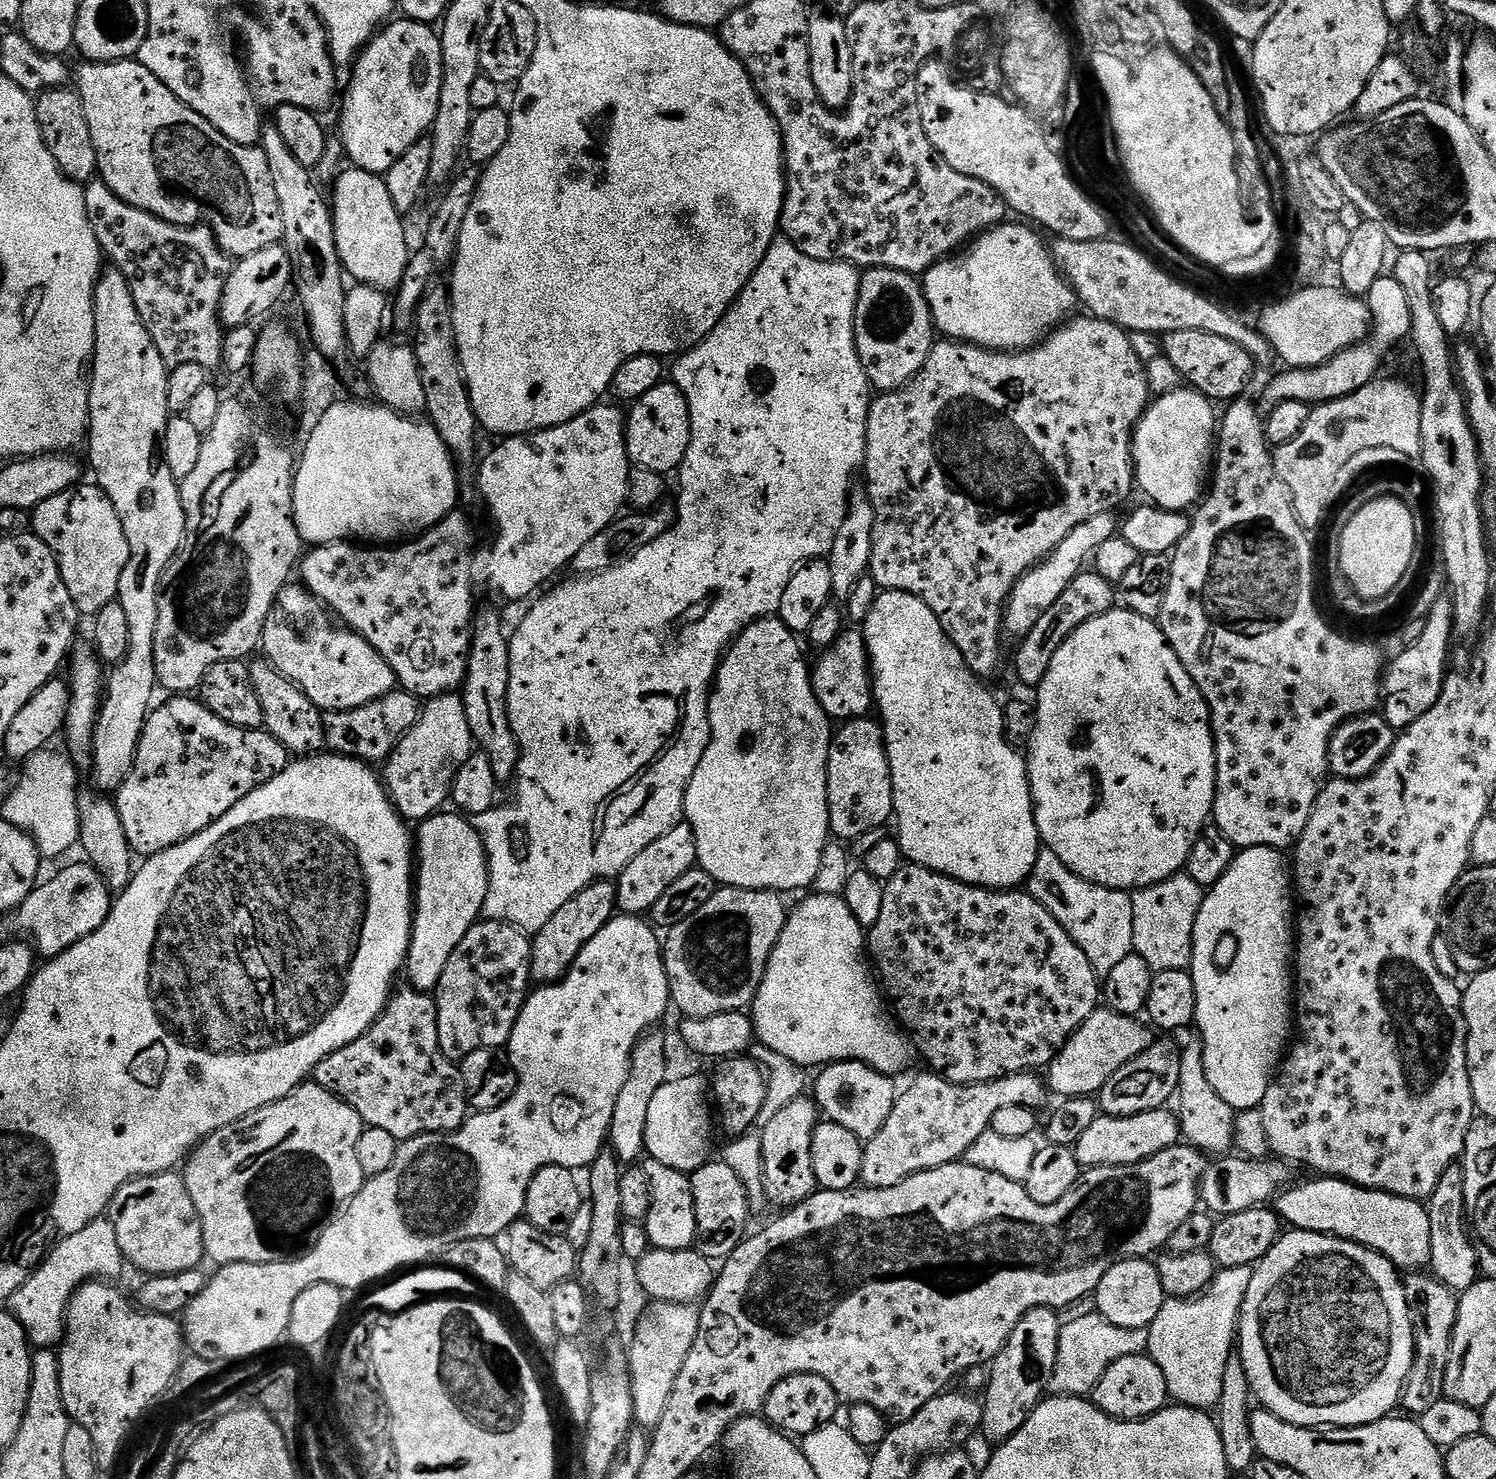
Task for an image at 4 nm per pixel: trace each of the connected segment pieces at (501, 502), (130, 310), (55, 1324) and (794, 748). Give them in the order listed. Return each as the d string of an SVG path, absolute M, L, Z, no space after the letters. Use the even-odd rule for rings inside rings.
M601 402L595 404L593 408L588 408L582 414L578 414L578 418L565 424L559 424L541 432L534 432L530 436L509 436L501 439L497 443L500 445L485 460L483 457L479 461L480 496L488 503L488 512L492 515L493 522L500 527L496 532L496 541L493 542L492 549L476 549L476 532L472 529L471 522L463 516L463 511L457 510L442 522L434 525L429 532L401 543L399 546L361 546L356 542L341 542L309 547L303 553L298 565L299 579L341 625L351 628L353 632L366 638L366 642L370 642L370 646L374 646L374 650L378 650L378 654L382 654L382 658L386 658L390 670L394 670L399 687L403 691L417 698L431 698L455 693L463 685L464 675L468 669L468 655L472 649L472 626L478 611L476 588L493 588L498 595L505 596L508 600L524 600L531 592L539 593L545 587L543 584L555 572L560 572L563 568L567 569L571 565L574 554L578 554L578 550L582 550L582 546L586 546L586 542L590 542L590 538L602 534L602 530L606 530L606 526L610 526L625 511L628 503L628 474L630 471L628 433L625 413L623 411L620 413L615 407L619 408L615 403Z
M105 267L96 280L94 290L94 352L88 380L86 449L92 472L96 475L95 483L108 495L110 502L114 502L114 510L118 510L118 518L122 518L122 530L126 530L126 542L130 542L130 562L126 562L126 570L122 570L122 578L118 582L118 599L126 613L130 630L130 650L126 650L126 658L107 673L102 703L96 713L90 775L91 787L100 794L114 794L126 782L126 778L130 778L144 723L157 699L154 630L158 630L158 590L162 574L180 553L186 534L186 514L182 510L180 486L170 474L170 466L166 466L162 447L170 419L166 402L169 371L162 354L158 354L158 346L154 346L154 338L150 338L150 330L146 330L142 322L142 314L138 314L138 306L134 306L130 282L122 278L122 270Z
M101 1218L90 1222L90 1226L78 1230L78 1234L70 1234L70 1238L60 1241L44 1261L10 1294L6 1308L26 1330L26 1338L33 1349L55 1349L64 1339L64 1317L68 1315L68 1303L74 1293L89 1282L116 1282L126 1269L126 1261L122 1250L118 1250L118 1234L114 1234L114 1222Z
M779 618L756 620L753 624L745 626L744 629L741 630L740 635L728 645L728 651L720 657L720 666L716 669L716 678L708 697L708 721L710 722L712 737L706 746L706 754L702 754L702 762L698 762L698 770L694 770L694 778L690 778L690 786L686 790L686 798L684 799L684 820L694 830L697 865L703 868L706 874L710 874L714 877L717 885L725 888L749 888L750 890L758 890L759 892L779 892L781 894L796 892L799 888L811 889L818 876L819 867L822 864L824 848L830 843L830 814L828 813L828 755L830 754L830 746L832 745L832 737L834 735L834 724L833 721L829 720L827 714L820 709L820 703L812 689L812 673L810 671L809 661L804 661L804 652L800 649L800 644L796 640L799 640L797 633L788 629Z

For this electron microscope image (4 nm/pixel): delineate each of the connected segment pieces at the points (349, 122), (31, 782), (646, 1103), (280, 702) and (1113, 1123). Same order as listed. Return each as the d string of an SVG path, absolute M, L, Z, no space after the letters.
M393 19L365 44L350 72L352 81L340 112L338 140L355 167L383 174L414 142L429 135L438 114L438 94L442 94L440 37L427 24Z
M47 748L34 754L23 763L22 776L15 781L13 790L8 796L7 807L12 808L10 819L16 828L27 832L36 845L39 846L41 855L45 858L56 858L66 853L71 847L74 848L80 839L80 801L78 799L78 775L79 771L67 753L54 752Z
M660 1030L649 1031L641 1036L635 1050L632 1051L632 1065L626 1078L626 1086L622 1086L621 1092L618 1093L618 1102L614 1102L614 1118L610 1122L607 1143L621 1165L635 1165L645 1155L646 1117L650 1111L650 1101L669 1079L668 1044Z
M266 658L253 659L248 664L250 682L254 682L254 690L258 690L258 702L262 702L264 728L272 736L278 738L289 753L299 757L317 755L325 747L324 717L322 709L314 706L310 698L293 680L286 678Z
M1162 1107L1133 1116L1097 1115L1096 1121L1074 1146L1078 1162L1085 1169L1126 1166L1148 1160L1167 1148L1175 1148L1182 1140L1180 1121L1175 1111L1168 1111L1167 1107Z

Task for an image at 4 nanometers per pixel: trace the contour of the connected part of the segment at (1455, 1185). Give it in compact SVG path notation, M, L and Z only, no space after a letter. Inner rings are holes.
M1459 1163L1451 1164L1439 1179L1434 1194L1427 1204L1430 1218L1430 1252L1428 1263L1433 1279L1459 1294L1465 1292L1479 1279L1480 1271L1477 1252L1473 1248L1472 1239L1466 1231L1465 1214L1465 1178L1464 1169Z

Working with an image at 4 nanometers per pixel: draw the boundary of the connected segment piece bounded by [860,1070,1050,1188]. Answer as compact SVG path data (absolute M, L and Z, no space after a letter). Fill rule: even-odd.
M924 1070L908 1084L908 1089L901 1091L894 1102L894 1110L890 1110L890 1118L886 1118L886 1126L874 1134L874 1138L864 1144L862 1154L862 1170L860 1178L865 1188L889 1188L898 1186L907 1176L916 1172L925 1172L938 1166L957 1163L967 1157L970 1146L982 1138L984 1132L992 1127L992 1119L997 1110L1005 1106L1026 1106L1033 1110L1040 1107L1050 1097L1050 1089L1043 1079L1040 1080L1035 1071L1019 1072L1006 1078L991 1080L985 1084L955 1084L942 1075L931 1070Z

